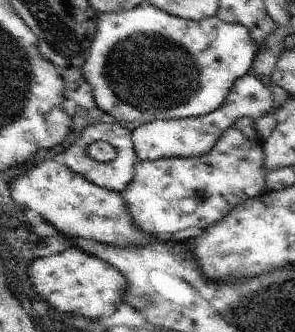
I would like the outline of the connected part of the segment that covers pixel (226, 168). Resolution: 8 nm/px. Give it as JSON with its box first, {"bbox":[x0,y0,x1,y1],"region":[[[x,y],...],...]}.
{"bbox":[121,128,268,235],"region":[[[228,128],[214,144],[214,147],[203,156],[189,158],[163,158],[154,161],[137,161],[135,163],[135,178],[121,193],[126,200],[128,212],[141,231],[155,235],[175,234],[185,228],[210,227],[243,200],[260,197],[266,191],[266,176],[268,170],[264,167],[265,139],[257,132],[254,137],[248,137],[238,128]]]}

